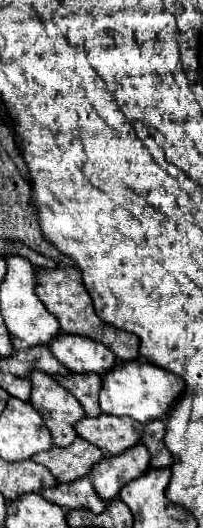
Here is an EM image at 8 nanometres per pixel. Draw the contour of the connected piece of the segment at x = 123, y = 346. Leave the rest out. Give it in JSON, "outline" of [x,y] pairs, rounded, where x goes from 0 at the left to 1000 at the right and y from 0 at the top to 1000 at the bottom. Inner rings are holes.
{"outline":[[[291,502],[271,509],[192,509],[172,517],[172,547],[182,547],[182,563],[212,570],[212,578],[232,581],[232,589],[281,600],[310,631],[419,634],[438,642],[498,646],[507,653],[527,653],[567,669],[567,676],[586,684],[685,680],[685,638],[665,638],[655,631],[596,627],[596,623],[537,616],[537,612],[517,612],[517,608],[498,608],[478,600],[478,593],[458,589],[448,563],[429,555],[429,547],[409,544],[389,509],[330,506],[330,502]]]}

